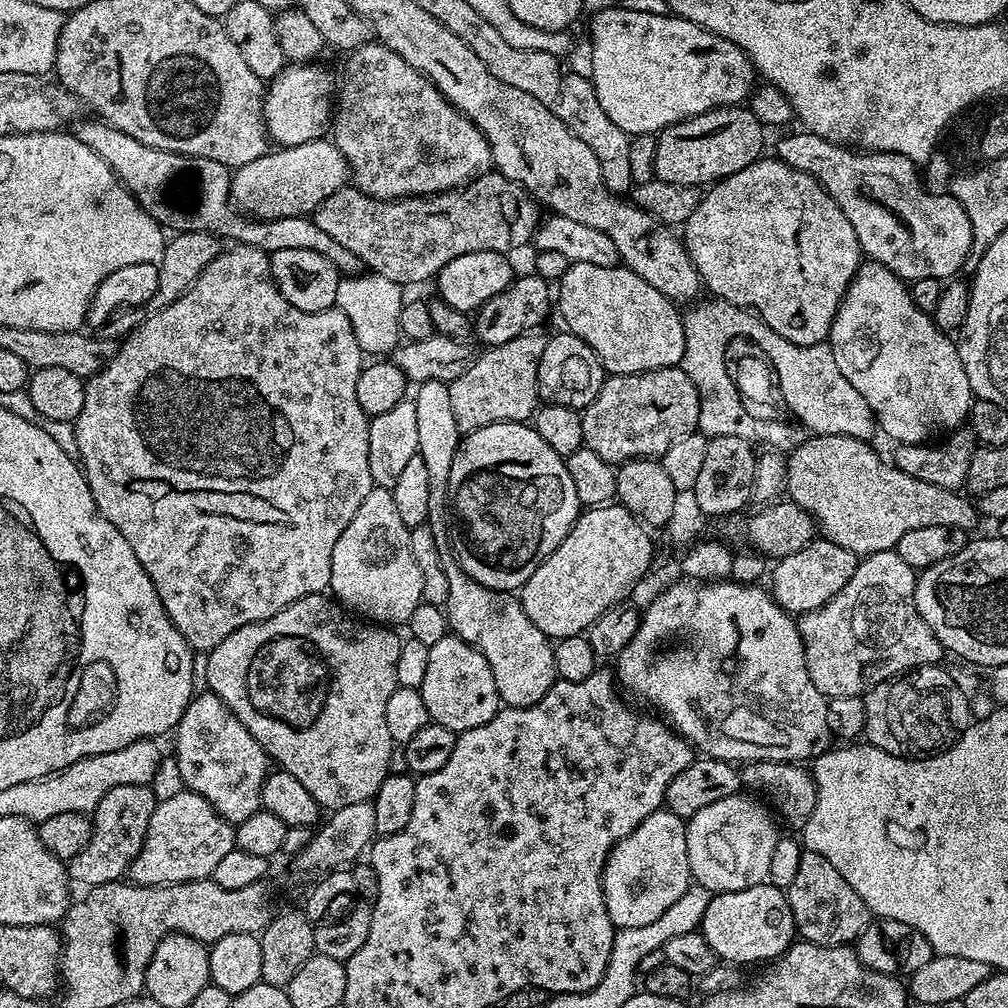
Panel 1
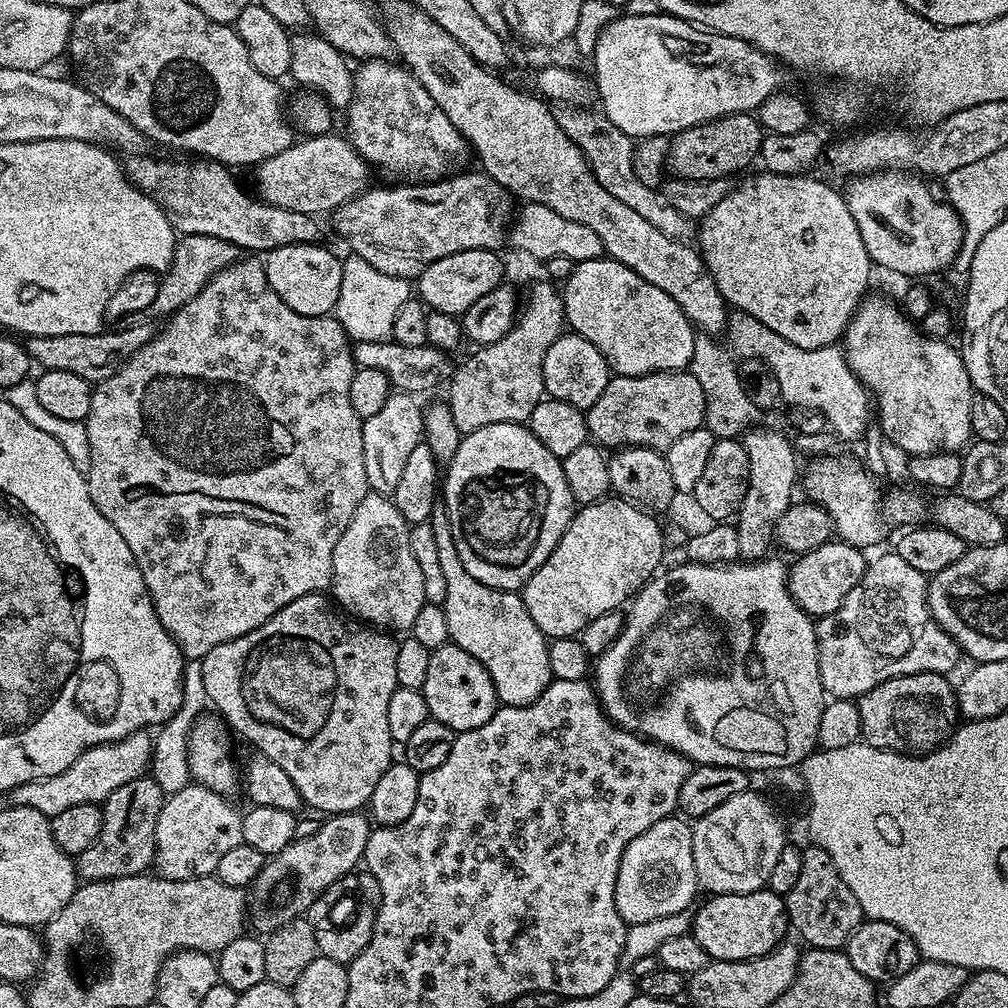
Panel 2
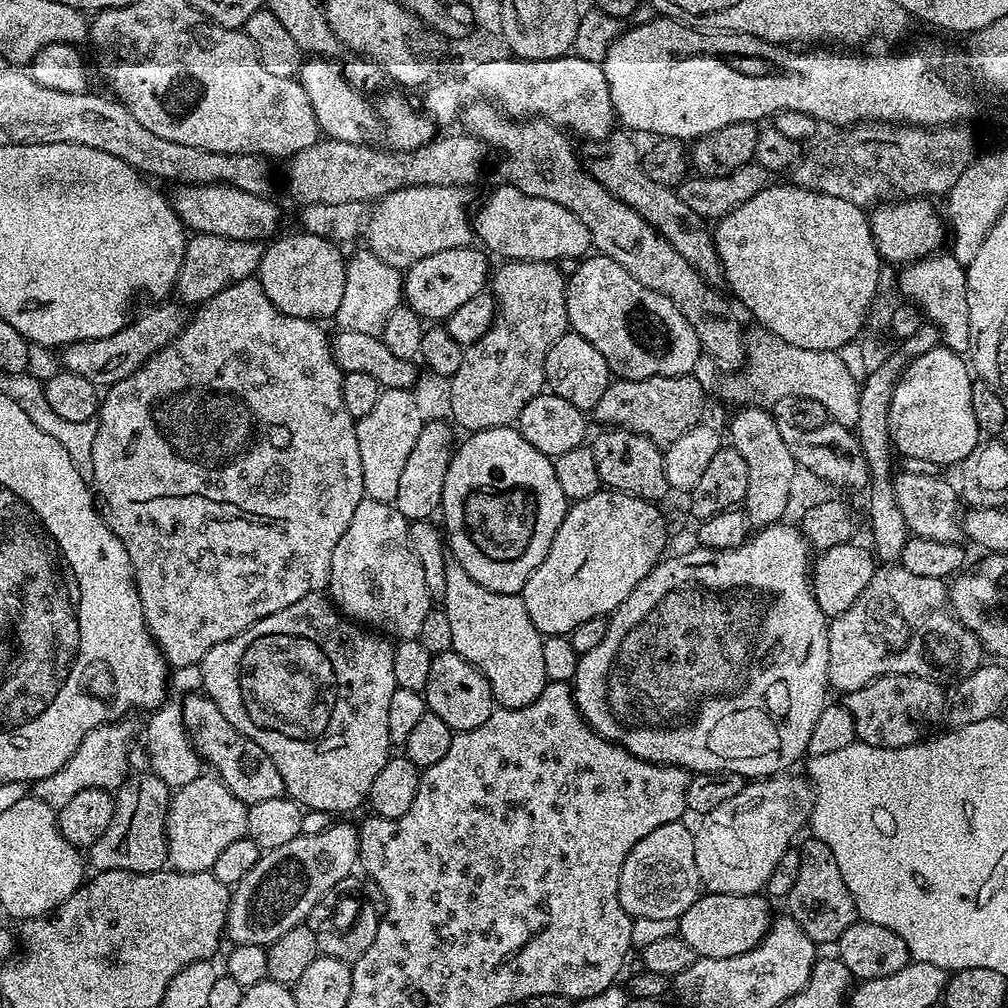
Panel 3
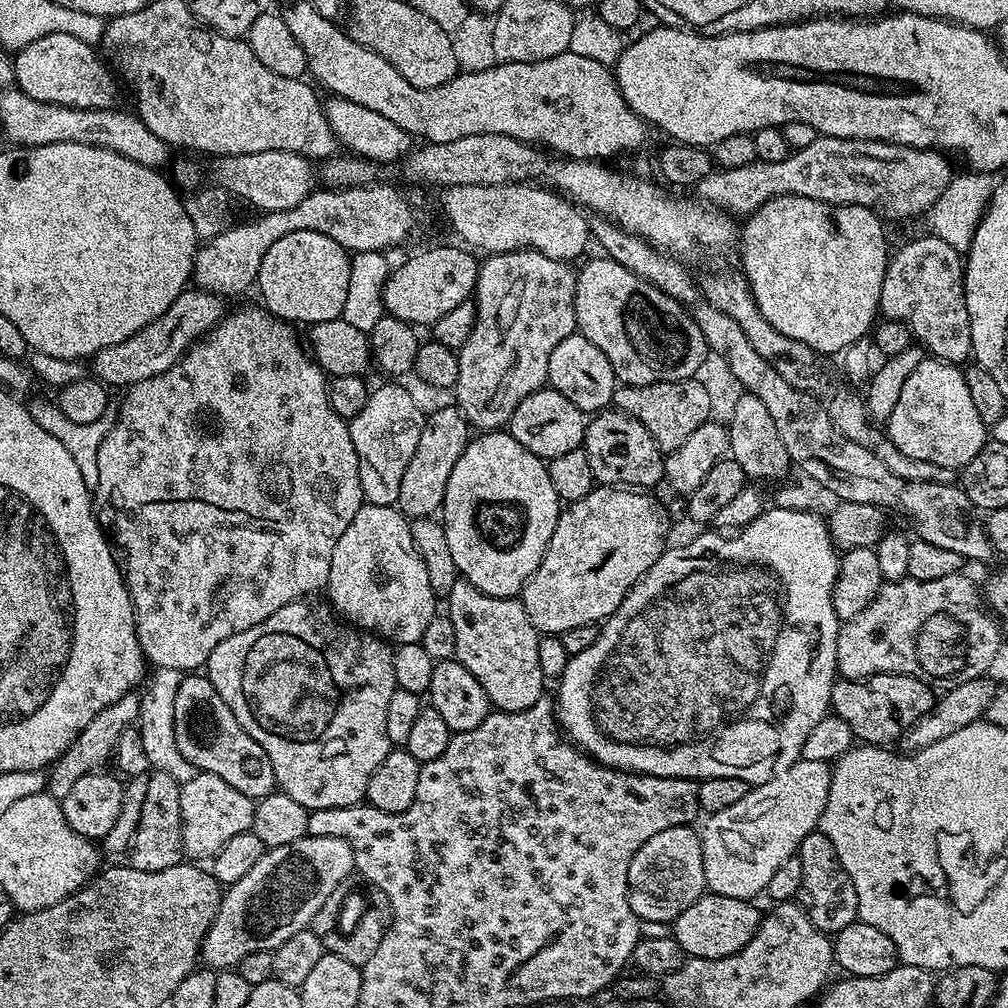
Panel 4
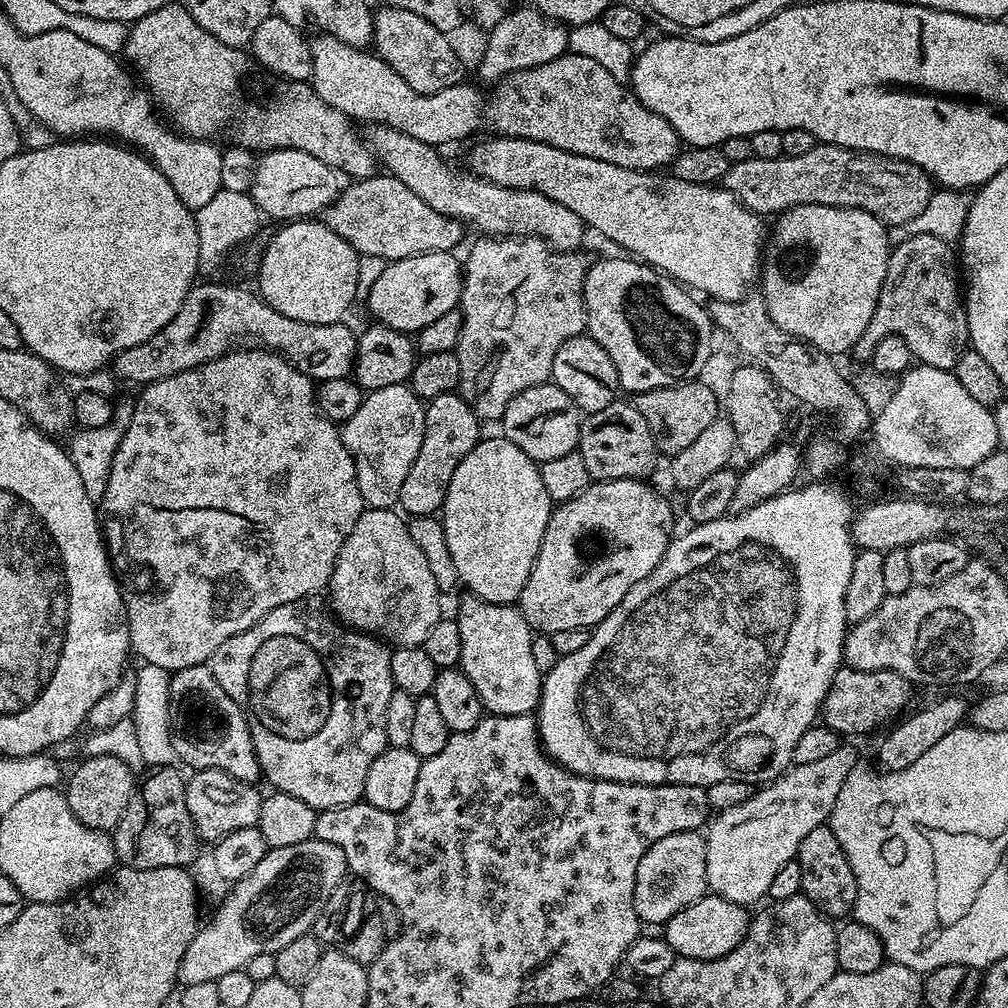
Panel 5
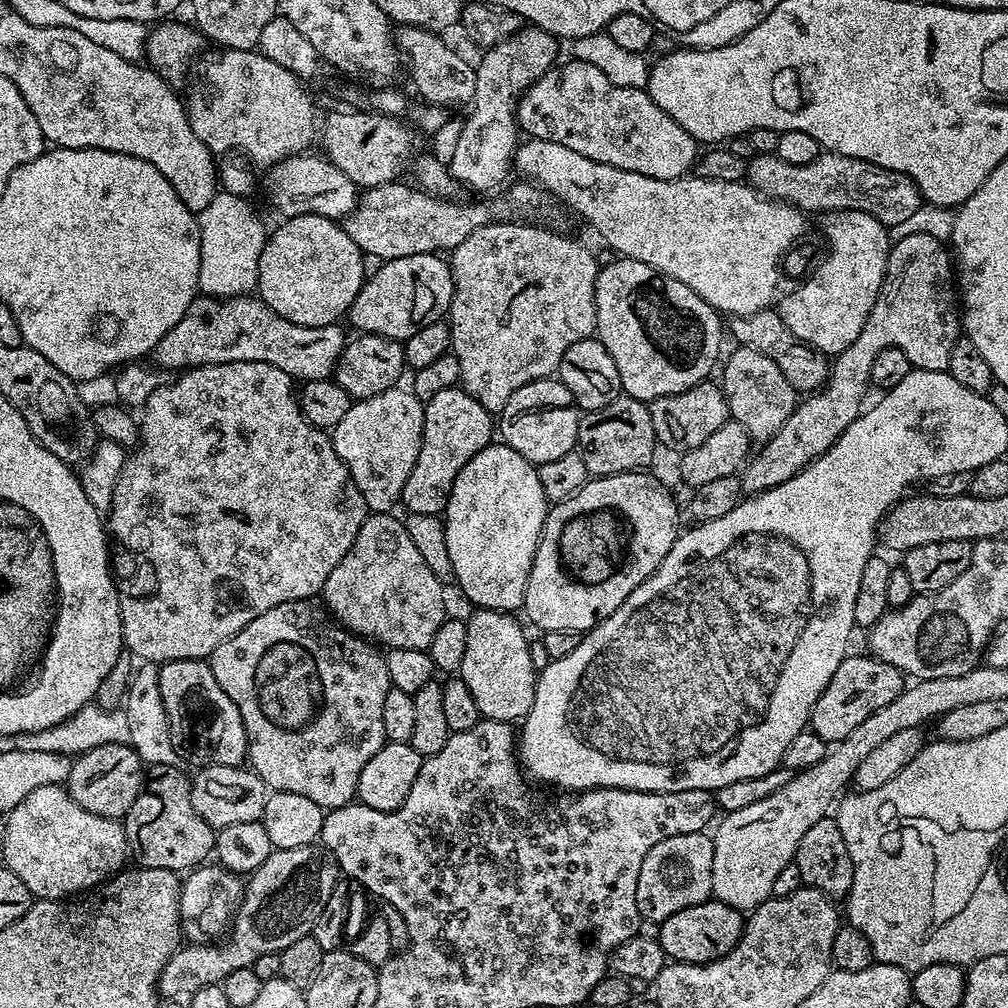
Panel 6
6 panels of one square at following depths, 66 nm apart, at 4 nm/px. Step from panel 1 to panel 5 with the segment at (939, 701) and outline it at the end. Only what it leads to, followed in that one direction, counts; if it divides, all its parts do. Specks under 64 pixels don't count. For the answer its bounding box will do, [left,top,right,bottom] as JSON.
[822,666,914,738]

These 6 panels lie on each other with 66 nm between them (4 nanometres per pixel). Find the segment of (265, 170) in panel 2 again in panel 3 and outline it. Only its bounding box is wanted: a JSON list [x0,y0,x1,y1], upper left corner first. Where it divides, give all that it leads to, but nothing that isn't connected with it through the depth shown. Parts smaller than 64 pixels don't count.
[287,131,490,204]

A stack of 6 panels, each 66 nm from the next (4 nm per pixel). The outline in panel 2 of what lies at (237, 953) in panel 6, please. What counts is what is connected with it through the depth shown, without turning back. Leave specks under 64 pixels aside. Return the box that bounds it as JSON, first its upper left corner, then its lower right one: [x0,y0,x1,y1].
[246,811,373,934]

